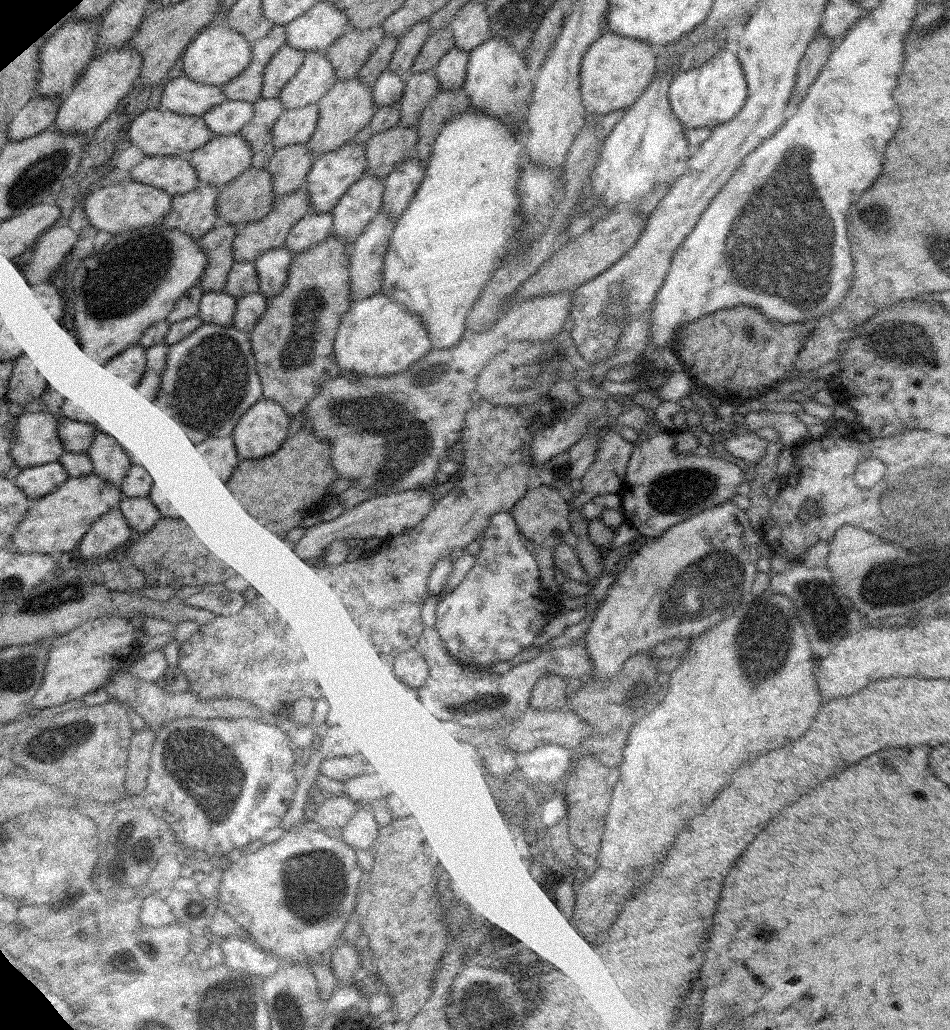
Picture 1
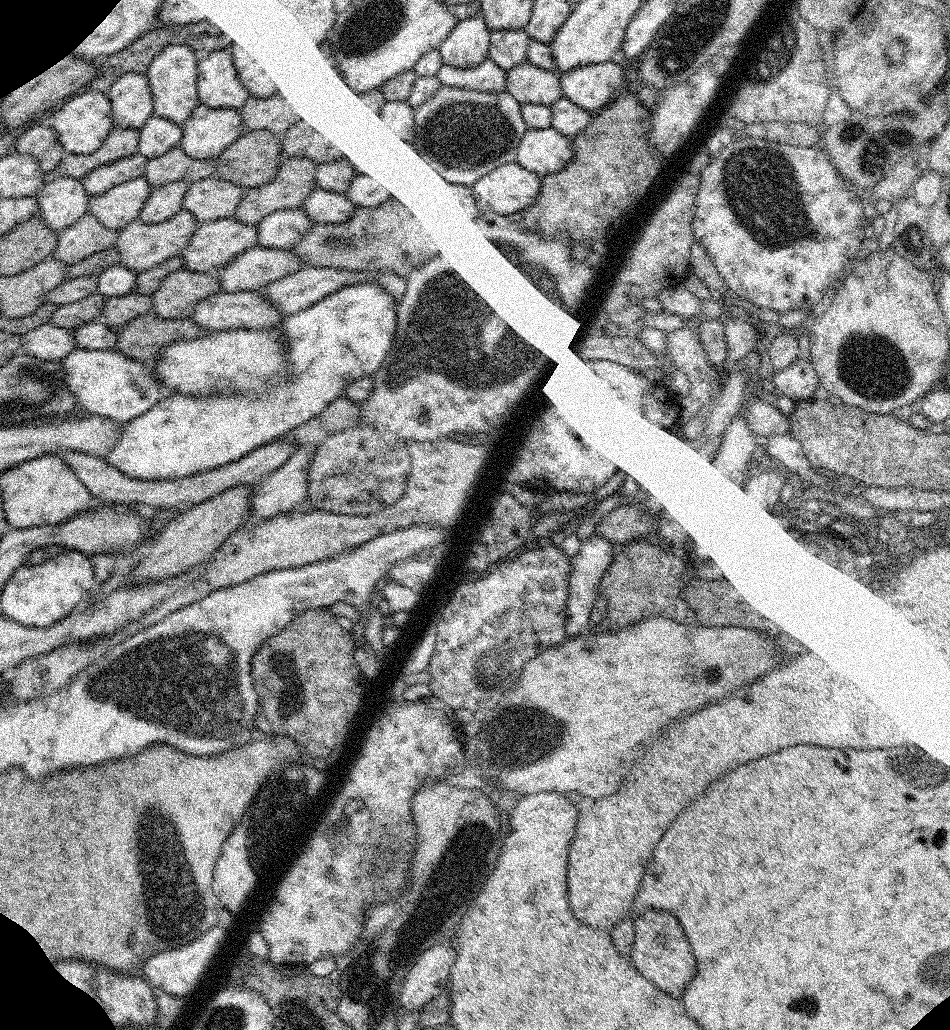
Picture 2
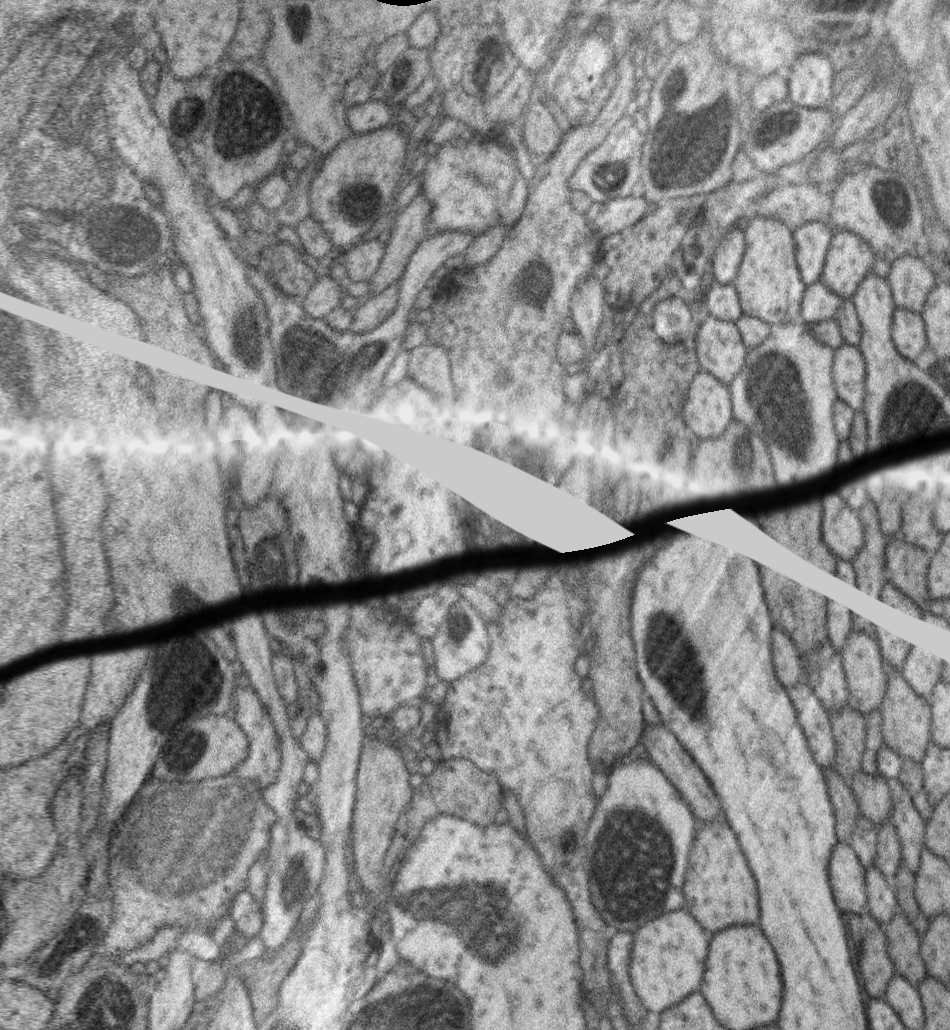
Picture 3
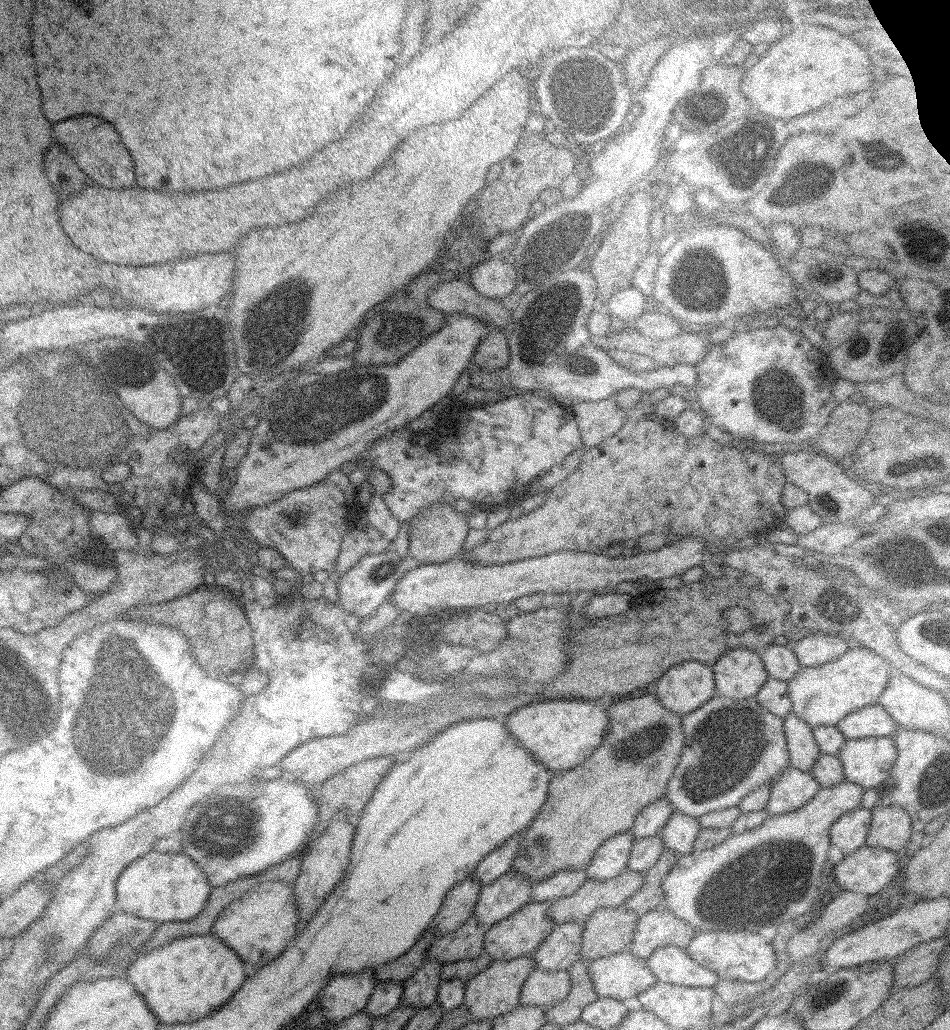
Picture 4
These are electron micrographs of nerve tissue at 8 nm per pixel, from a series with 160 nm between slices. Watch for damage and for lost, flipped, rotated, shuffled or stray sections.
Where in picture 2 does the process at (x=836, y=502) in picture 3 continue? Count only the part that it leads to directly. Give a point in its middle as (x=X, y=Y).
(x=329, y=207)

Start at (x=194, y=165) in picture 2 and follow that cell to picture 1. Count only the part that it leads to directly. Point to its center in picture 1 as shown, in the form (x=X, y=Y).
(x=256, y=134)

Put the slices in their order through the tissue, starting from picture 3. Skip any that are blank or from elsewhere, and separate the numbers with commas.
3, 4, 1, 2

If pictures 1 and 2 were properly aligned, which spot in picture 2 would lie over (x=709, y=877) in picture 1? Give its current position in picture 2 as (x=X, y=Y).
(x=798, y=737)

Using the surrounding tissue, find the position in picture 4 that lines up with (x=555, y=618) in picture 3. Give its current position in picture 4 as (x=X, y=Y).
(x=417, y=651)

